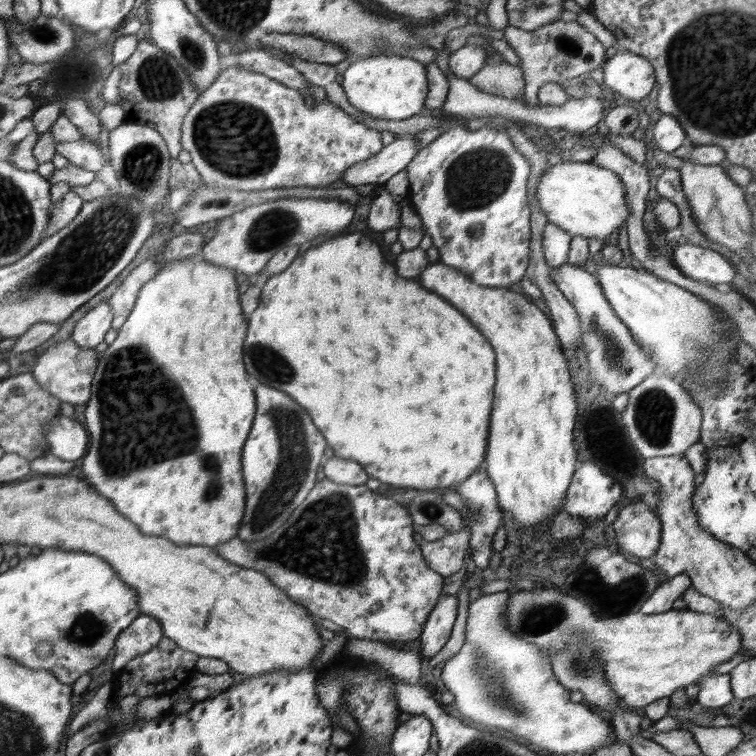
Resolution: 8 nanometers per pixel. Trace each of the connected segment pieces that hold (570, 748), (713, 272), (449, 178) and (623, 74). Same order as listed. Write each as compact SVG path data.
M507 591L482 595L468 606L465 641L460 651L445 661L441 678L446 690L455 695L454 704L463 715L476 722L492 724L510 730L530 744L540 748L568 754L568 752L592 752L619 741L617 728L612 728L606 716L594 712L587 704L570 701L570 691L558 682L551 669L551 662L532 643L517 637L509 629L505 610L509 601Z
M696 244L678 246L673 260L684 276L704 280L712 286L732 282L736 274L734 266L718 252Z
M464 125L448 129L421 148L408 163L408 198L423 220L423 231L432 237L440 255L439 262L460 269L480 286L511 288L520 283L528 268L531 240L527 182L530 162L513 145L506 132L493 126L469 131Z
M617 51L604 62L602 72L609 92L629 103L636 104L648 96L656 84L652 63L630 51Z

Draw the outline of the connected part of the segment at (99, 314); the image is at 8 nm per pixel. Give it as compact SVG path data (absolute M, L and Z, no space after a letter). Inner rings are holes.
M103 301L86 313L74 327L70 337L78 346L95 349L106 338L106 332L110 330L113 310L110 303Z

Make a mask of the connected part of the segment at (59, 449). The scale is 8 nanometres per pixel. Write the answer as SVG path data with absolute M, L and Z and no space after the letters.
M55 416L45 430L49 453L62 460L81 462L89 445L89 434L85 426L66 418Z

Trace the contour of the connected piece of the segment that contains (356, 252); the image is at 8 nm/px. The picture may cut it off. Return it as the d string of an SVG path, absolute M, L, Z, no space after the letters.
M358 232L328 240L322 246L308 250L304 256L296 258L282 274L269 278L262 290L260 306L257 306L247 318L248 332L242 348L246 372L254 376L260 385L266 384L278 388L288 396L292 396L300 406L304 406L310 418L316 422L322 436L326 438L328 446L332 448L334 457L356 460L369 478L380 480L384 486L396 484L396 488L402 488L400 491L409 488L432 491L447 488L452 484L458 485L483 464L487 449L490 410L494 398L494 350L488 344L488 340L456 308L452 308L440 296L424 290L416 282L398 278L392 264L384 260L378 244Z

